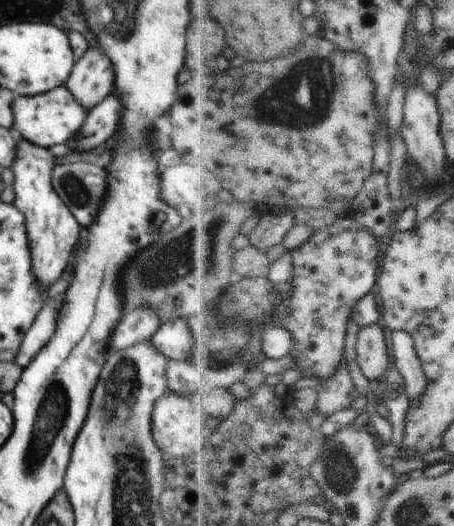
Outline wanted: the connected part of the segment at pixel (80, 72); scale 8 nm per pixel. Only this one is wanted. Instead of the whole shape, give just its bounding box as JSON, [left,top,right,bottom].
[66,48,113,110]

